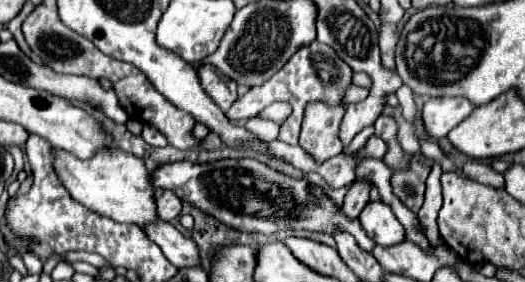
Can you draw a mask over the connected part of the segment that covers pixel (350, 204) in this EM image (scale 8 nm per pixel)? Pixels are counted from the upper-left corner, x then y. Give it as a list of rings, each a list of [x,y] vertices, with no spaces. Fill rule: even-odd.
[[[357,179],[351,189],[345,195],[345,201],[341,205],[341,213],[349,219],[357,219],[361,209],[369,203],[369,183],[365,179]]]

